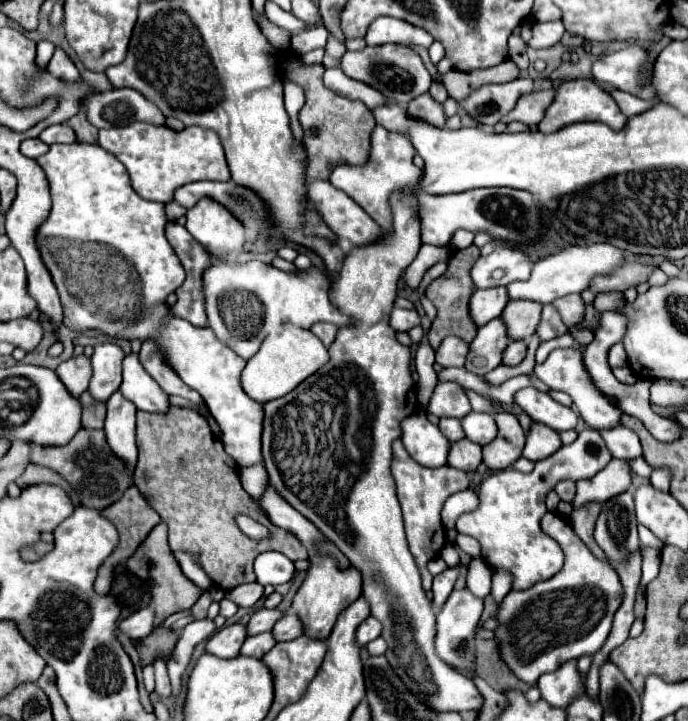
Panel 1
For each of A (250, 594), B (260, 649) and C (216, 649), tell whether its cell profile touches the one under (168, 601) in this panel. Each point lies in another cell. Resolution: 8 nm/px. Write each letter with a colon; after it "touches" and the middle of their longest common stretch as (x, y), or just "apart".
A: apart
B: apart
C: apart

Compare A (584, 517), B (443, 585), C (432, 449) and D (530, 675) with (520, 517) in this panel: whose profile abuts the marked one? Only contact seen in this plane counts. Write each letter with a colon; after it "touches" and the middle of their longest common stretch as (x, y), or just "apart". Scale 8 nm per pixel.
A: apart
B: apart
C: apart
D: touches (559, 547)

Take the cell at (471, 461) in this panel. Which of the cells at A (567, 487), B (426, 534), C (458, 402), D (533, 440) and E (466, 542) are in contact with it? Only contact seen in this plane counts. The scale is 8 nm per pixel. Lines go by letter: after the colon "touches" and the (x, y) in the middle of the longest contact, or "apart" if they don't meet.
A: apart
B: touches (458, 469)
C: apart
D: apart
E: apart

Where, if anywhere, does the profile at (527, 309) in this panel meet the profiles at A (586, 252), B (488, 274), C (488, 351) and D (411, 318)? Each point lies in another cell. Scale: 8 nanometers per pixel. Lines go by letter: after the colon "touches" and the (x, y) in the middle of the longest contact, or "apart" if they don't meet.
A: touches (527, 300)
B: apart
C: touches (505, 328)
D: apart

